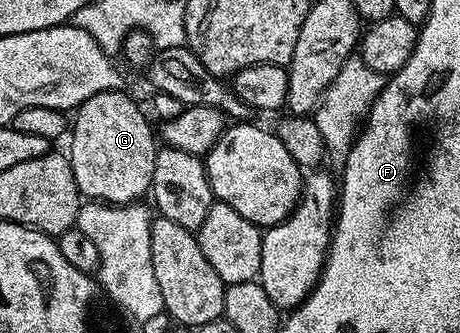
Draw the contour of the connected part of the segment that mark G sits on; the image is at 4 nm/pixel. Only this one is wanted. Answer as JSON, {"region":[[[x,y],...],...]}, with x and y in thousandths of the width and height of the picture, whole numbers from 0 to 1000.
{"region":[[[270,270],[207,279],[207,291],[189,291],[189,303],[180,303],[157,348],[146,462],[154,508],[163,520],[167,571],[187,601],[270,616],[296,610],[326,583],[337,520],[337,471],[346,450],[337,381],[324,372],[324,357],[307,336],[304,315],[285,288],[272,282]]]}

